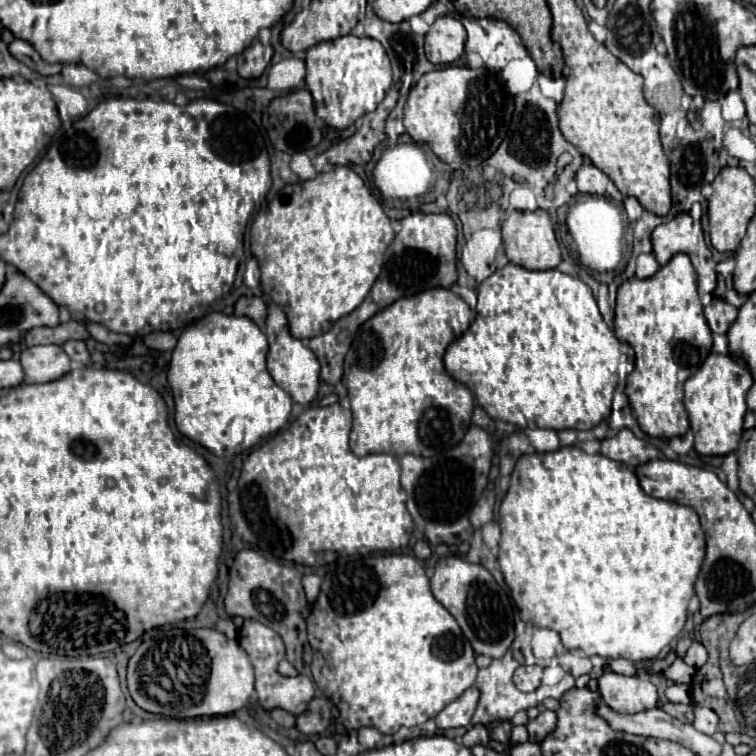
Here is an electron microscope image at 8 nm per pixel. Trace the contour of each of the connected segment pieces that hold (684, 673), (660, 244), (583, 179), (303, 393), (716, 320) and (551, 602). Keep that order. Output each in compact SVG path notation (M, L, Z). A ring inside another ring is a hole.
M677 657L675 663L665 671L665 677L667 677L669 681L673 681L673 683L691 683L693 673L695 673L695 669L689 667L689 665L685 665L685 663Z
M679 213L675 219L671 219L669 223L663 223L659 227L655 227L653 235L651 235L651 243L653 243L653 255L657 259L657 263L663 267L671 261L671 257L675 257L677 253L685 253L689 255L695 271L697 271L697 287L699 287L699 297L703 297L705 293L711 293L717 285L717 273L715 273L715 261L711 257L709 247L705 245L705 237L701 231L701 223L693 221L689 213Z
M585 163L585 165L577 171L575 181L577 181L577 187L579 187L581 193L597 193L597 195L605 195L609 177L607 177L603 171L599 171L597 167L593 167L591 163Z
M275 303L267 305L267 327L265 327L265 335L269 341L269 353L267 353L267 369L269 375L273 377L273 381L285 389L293 401L307 405L315 399L317 389L319 389L319 361L313 355L313 351L309 347L303 347L303 343L295 337L291 337L289 333L289 325L287 325L287 317L283 313L283 309Z
M713 299L711 305L705 307L705 317L707 317L707 323L713 333L725 335L737 319L737 309L733 305L729 305L727 301Z
M559 447L551 453L533 453L523 455L513 473L511 473L511 489L507 491L501 507L499 507L499 525L501 525L501 541L499 541L499 565L507 587L511 589L511 597L515 605L519 607L521 615L529 619L535 627L547 627L561 635L563 653L579 651L585 653L585 657L591 661L591 655L599 655L605 659L629 659L633 663L643 663L649 659L655 659L663 647L667 647L681 631L687 619L687 605L693 597L693 585L699 573L699 567L705 557L705 535L699 525L697 513L687 507L679 505L675 501L663 501L649 497L635 477L635 473L625 467L623 463L617 463L605 455L589 455L577 447Z

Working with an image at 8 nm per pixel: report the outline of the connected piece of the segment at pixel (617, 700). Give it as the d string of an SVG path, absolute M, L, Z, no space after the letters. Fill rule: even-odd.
M603 673L599 677L599 695L617 713L639 713L657 705L657 689L649 679Z

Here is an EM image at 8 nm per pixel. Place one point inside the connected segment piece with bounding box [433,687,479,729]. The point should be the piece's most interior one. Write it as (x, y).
(459, 712)

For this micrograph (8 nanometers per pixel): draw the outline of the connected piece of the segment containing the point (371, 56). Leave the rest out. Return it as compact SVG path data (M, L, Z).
M337 37L307 49L307 89L313 95L317 115L335 129L345 129L383 101L391 87L391 65L381 43L369 37Z

